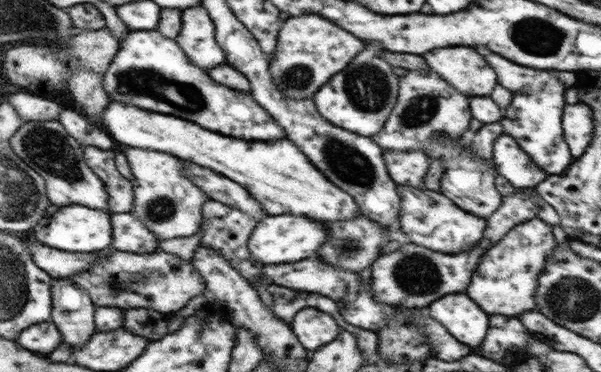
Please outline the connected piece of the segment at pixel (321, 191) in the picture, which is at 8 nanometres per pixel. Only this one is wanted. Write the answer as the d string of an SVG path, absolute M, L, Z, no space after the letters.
M111 100L99 125L115 142L118 140L116 144L172 154L224 175L242 185L268 215L304 214L309 219L322 221L324 224L354 221L360 216L354 197L332 184L290 140L264 144L228 138L183 118Z

